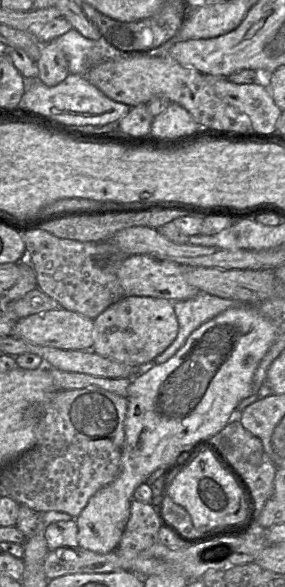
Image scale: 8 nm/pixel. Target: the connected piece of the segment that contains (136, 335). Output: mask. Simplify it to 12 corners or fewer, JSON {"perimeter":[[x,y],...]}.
{"perimeter":[[124,296],[94,320],[92,350],[147,366],[175,340],[167,299]]}

